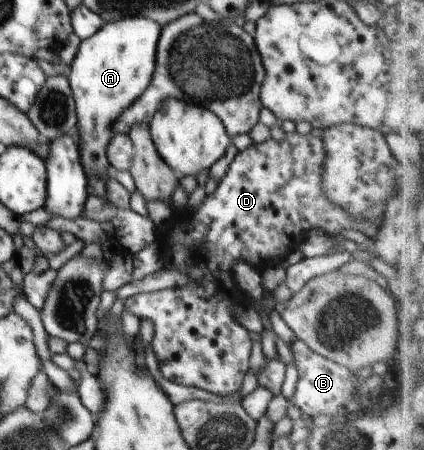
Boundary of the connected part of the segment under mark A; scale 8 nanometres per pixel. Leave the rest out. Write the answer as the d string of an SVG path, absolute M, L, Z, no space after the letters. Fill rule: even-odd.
M132 16L119 19L118 21L108 21L93 36L80 42L77 54L69 68L66 76L77 113L77 127L80 133L79 150L81 154L81 166L88 176L88 185L92 186L93 194L105 197L105 180L113 176L114 170L110 168L106 150L109 139L114 133L111 132L111 125L116 121L122 112L129 108L150 85L156 61L156 48L161 34L161 27L148 17Z

